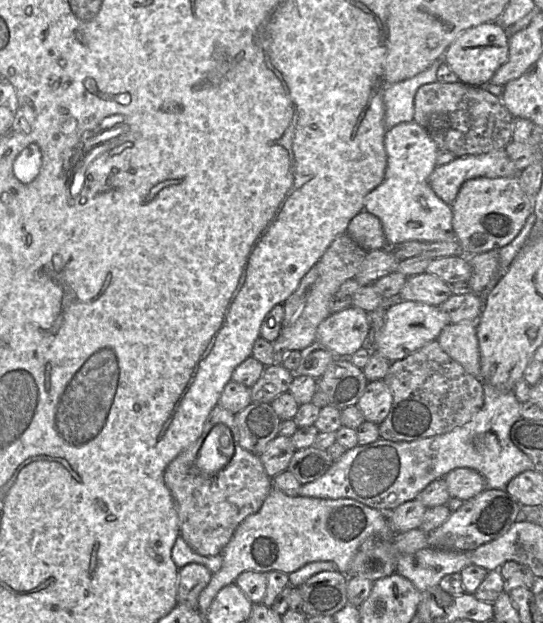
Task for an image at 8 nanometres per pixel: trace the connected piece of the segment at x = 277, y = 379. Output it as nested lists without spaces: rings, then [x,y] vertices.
[[[281,363],[265,367],[261,377],[251,387],[253,402],[271,403],[278,395],[288,392],[294,377]]]

